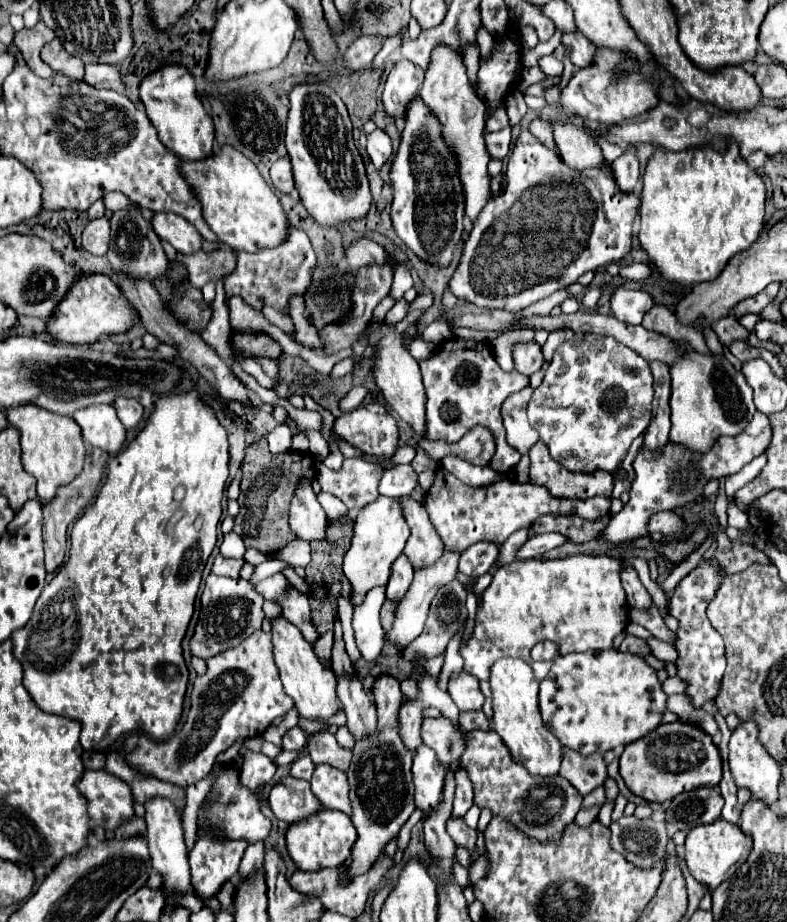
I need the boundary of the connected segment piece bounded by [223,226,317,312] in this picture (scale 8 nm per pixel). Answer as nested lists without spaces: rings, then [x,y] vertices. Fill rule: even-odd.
[[[289,228],[289,240],[273,250],[261,250],[255,254],[237,254],[237,268],[231,276],[225,278],[225,304],[231,296],[241,296],[245,304],[255,308],[257,312],[263,310],[263,306],[273,306],[277,310],[287,310],[293,296],[303,296],[307,288],[313,282],[313,268],[315,252],[311,248],[311,242],[305,232],[297,228]]]

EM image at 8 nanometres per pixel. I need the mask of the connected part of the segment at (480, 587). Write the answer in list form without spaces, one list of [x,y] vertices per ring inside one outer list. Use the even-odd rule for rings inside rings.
[[[483,574],[481,578],[477,578],[475,580],[475,588],[473,588],[473,594],[475,594],[475,598],[477,598],[477,606],[481,606],[481,596],[483,596],[483,592],[487,590],[487,586],[491,584],[491,574]]]

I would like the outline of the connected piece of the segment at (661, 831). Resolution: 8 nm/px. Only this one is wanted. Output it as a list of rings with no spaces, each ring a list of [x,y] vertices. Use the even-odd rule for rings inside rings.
[[[623,816],[611,826],[611,848],[621,852],[629,862],[641,868],[651,868],[665,856],[667,828],[665,820],[637,820],[635,816]]]

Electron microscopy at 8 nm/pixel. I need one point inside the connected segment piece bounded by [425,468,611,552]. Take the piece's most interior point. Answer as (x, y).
(461, 515)

